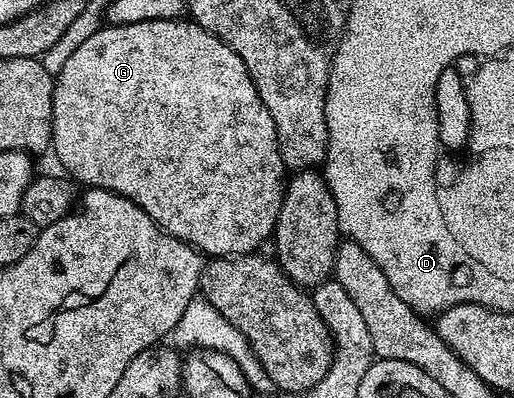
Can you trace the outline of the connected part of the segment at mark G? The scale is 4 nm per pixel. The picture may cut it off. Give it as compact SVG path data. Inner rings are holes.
M192 19L145 21L127 25L103 24L88 39L84 39L84 43L76 47L76 51L72 51L68 63L64 63L64 67L57 73L52 115L52 153L58 156L59 163L67 169L65 172L75 182L83 181L83 186L107 189L119 193L121 197L127 197L129 201L139 205L165 233L187 241L207 258L243 257L245 253L261 250L261 245L271 240L274 224L280 215L284 188L284 166L272 115L268 115L268 107L264 107L256 91L256 83L252 83L252 75L248 75L244 59L240 59L240 55L236 55L236 51L232 51L228 43L224 43L217 35L200 27Z

